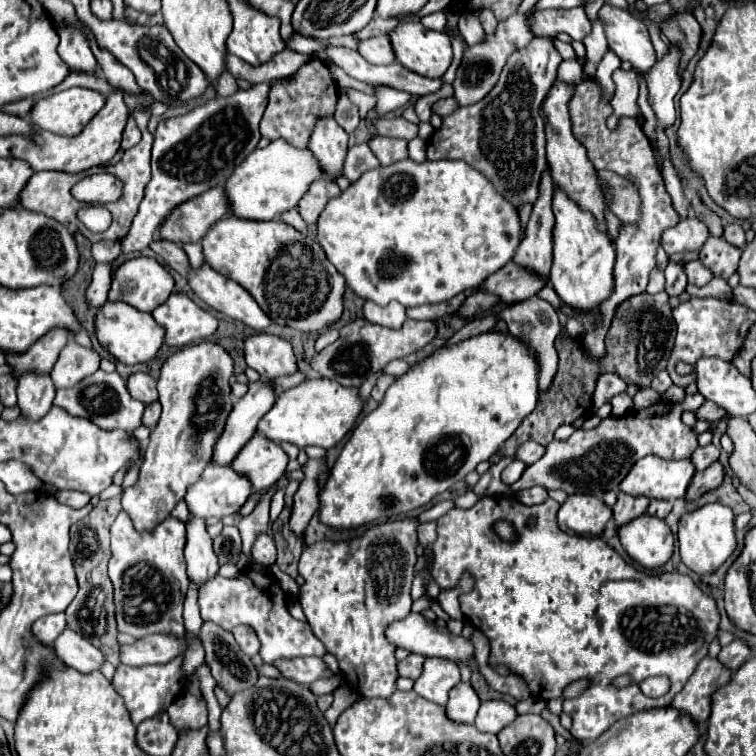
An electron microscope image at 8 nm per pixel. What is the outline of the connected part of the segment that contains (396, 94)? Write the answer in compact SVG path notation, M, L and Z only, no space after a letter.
M379 88L377 90L377 106L375 106L375 114L387 114L393 112L401 106L407 106L411 102L411 94L401 92L401 90L387 90L387 88Z

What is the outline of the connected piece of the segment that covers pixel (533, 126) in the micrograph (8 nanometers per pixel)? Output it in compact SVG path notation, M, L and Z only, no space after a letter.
M533 38L527 48L511 54L499 82L481 102L457 108L453 114L443 118L441 132L435 130L427 142L427 160L465 160L471 168L479 170L513 208L521 210L523 204L533 204L539 198L541 174L549 168L545 160L545 132L539 108L557 78L561 60L563 58L549 38Z

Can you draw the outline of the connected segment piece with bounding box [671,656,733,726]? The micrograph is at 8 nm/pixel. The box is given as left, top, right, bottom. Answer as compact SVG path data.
M705 656L697 664L683 690L673 698L671 706L687 714L697 726L703 726L711 714L711 694L723 684L727 684L731 674L733 672L721 666L717 658Z

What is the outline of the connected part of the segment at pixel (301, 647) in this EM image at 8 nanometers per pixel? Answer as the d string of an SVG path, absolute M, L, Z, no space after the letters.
M247 568L233 578L223 578L217 574L199 588L199 608L203 620L211 618L225 626L225 630L231 630L237 624L251 626L259 636L259 654L265 664L275 662L275 658L295 658L309 654L322 657L327 653L323 642L319 642L319 638L315 638L315 634L311 632L311 626L307 622L295 620L289 614L287 596L279 582L269 576L269 572Z

